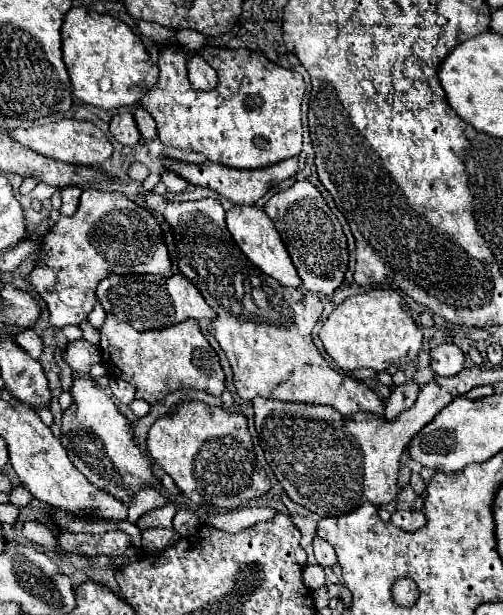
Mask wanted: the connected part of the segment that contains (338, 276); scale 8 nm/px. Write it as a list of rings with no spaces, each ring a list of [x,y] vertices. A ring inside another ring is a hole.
[[[296,181],[290,189],[276,193],[264,207],[274,221],[296,269],[302,279],[302,287],[310,293],[332,297],[342,285],[348,271],[348,243],[340,221],[326,205],[320,191],[310,181]]]

